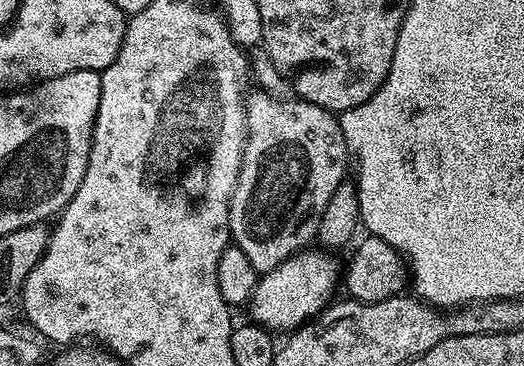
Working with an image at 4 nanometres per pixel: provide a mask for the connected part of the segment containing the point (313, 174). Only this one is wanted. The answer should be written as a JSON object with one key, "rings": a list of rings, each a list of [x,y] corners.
{"rings":[[[251,91],[246,102],[248,135],[240,174],[230,199],[230,235],[233,243],[248,254],[248,262],[252,262],[260,274],[271,272],[280,266],[280,262],[303,251],[309,240],[315,239],[328,198],[332,198],[347,179],[348,149],[338,116],[317,104],[309,104],[307,100],[293,99],[277,100],[266,92]]]}

